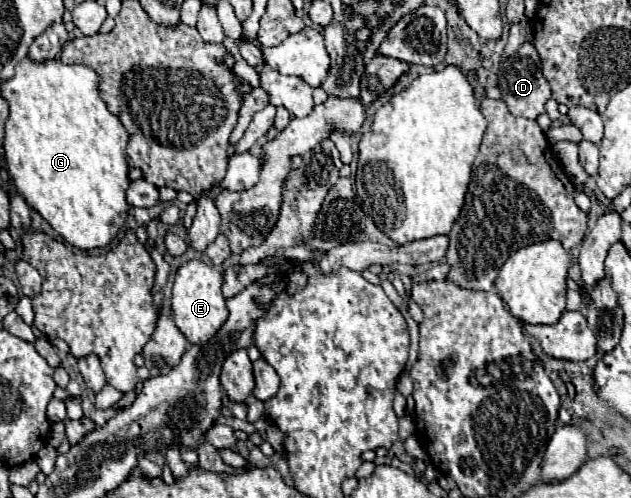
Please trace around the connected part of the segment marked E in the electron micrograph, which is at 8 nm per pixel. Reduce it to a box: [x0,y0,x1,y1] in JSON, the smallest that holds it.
[172,260,228,344]

